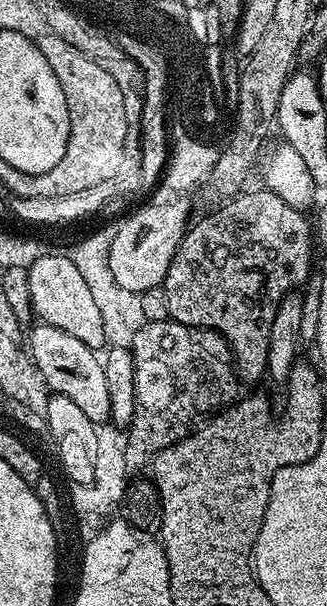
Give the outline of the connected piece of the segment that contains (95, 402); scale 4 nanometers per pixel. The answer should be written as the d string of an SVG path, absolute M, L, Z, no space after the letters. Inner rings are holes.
M40 322L38 326L26 332L25 343L48 388L69 397L92 423L106 424L110 420L108 384L105 382L103 359L97 354L96 348L85 345L85 341L77 341L77 337L65 333L65 329L57 329L45 322Z

